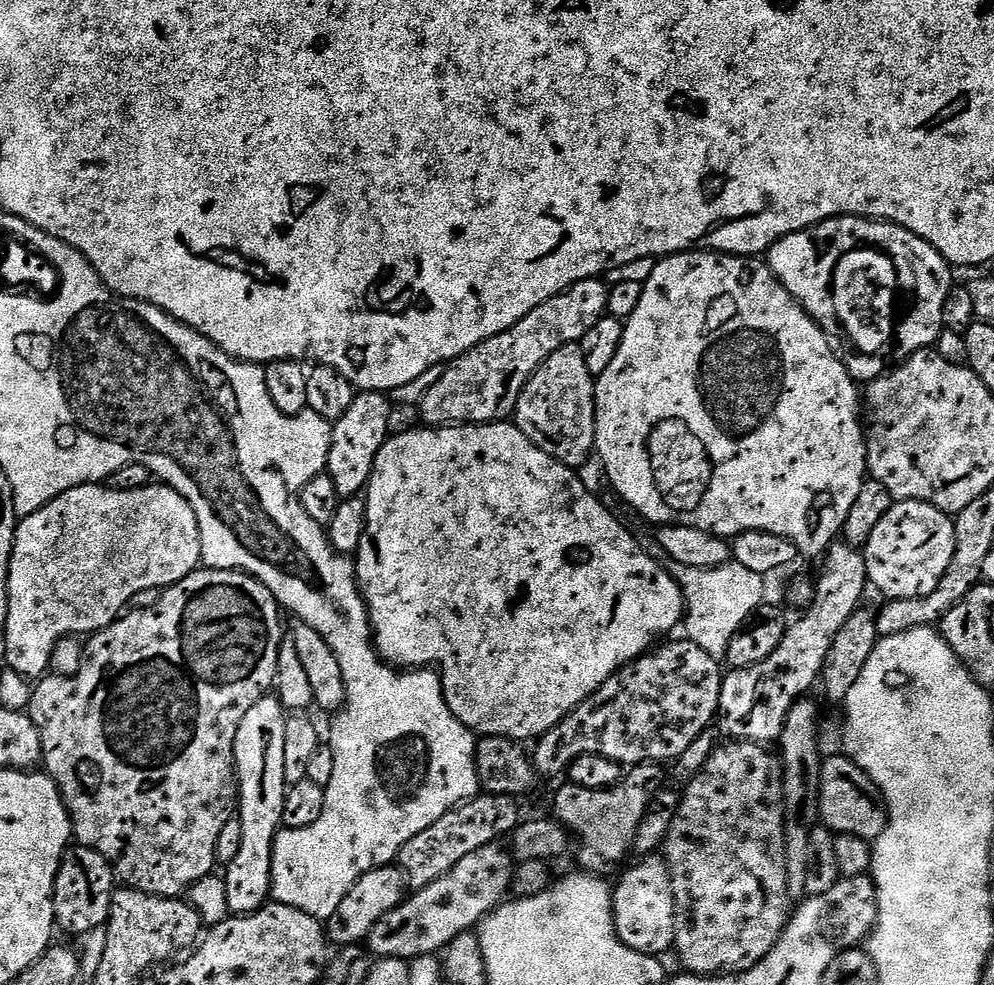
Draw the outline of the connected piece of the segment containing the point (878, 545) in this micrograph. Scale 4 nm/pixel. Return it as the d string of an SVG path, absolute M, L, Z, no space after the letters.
M920 499L901 500L893 503L889 510L874 526L868 541L862 548L867 572L867 583L878 591L885 592L888 600L922 598L934 594L940 580L950 566L955 554L956 534L954 520L942 509L936 508L935 503L927 504Z

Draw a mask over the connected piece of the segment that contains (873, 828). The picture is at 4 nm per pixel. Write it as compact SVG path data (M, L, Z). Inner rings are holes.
M847 755L828 756L821 766L819 823L833 834L845 832L874 842L888 829L888 813L875 782Z

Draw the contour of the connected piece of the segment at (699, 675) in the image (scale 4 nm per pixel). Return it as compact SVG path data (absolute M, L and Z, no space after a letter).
M676 638L673 644L668 644L665 648L657 647L655 650L649 651L647 654L639 656L637 660L632 661L631 664L620 669L615 676L612 676L605 684L599 688L595 695L591 697L585 704L580 704L579 707L567 716L563 722L559 724L554 730L550 730L539 740L535 741L534 748L536 748L536 756L534 752L534 767L541 777L548 778L548 776L556 776L559 774L567 773L568 767L579 758L579 756L605 756L614 762L618 762L621 766L635 766L646 764L649 762L663 762L662 760L676 760L704 731L708 728L708 723L712 719L717 719L719 713L719 698L720 691L723 688L725 673L720 672L722 667L721 661L715 660L698 646L687 638Z

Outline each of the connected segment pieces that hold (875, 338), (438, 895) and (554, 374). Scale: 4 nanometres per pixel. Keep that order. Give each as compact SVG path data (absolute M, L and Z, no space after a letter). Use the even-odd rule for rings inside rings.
M871 218L824 220L806 232L795 232L772 245L766 253L766 263L793 296L829 295L837 322L864 356L889 356L896 360L892 362L903 361L916 352L931 349L946 328L944 307L952 288L953 269L934 246L901 224ZM823 272L832 272L829 284L820 280Z
M489 846L482 850L474 850L474 854L466 854L466 858L462 858L462 862L458 862L458 866L451 868L445 876L430 882L425 888L413 891L404 903L399 904L390 914L386 914L386 918L378 921L366 941L368 951L376 958L397 956L400 960L411 962L418 956L439 953L447 949L448 943L458 938L458 934L473 931L484 917L491 916L505 903L504 895L507 892L511 893L514 888L513 853L507 847L500 847L504 846Z
M579 343L559 348L528 380L516 403L514 423L534 446L550 454L567 468L578 470L596 452L596 380L587 369L586 358Z

